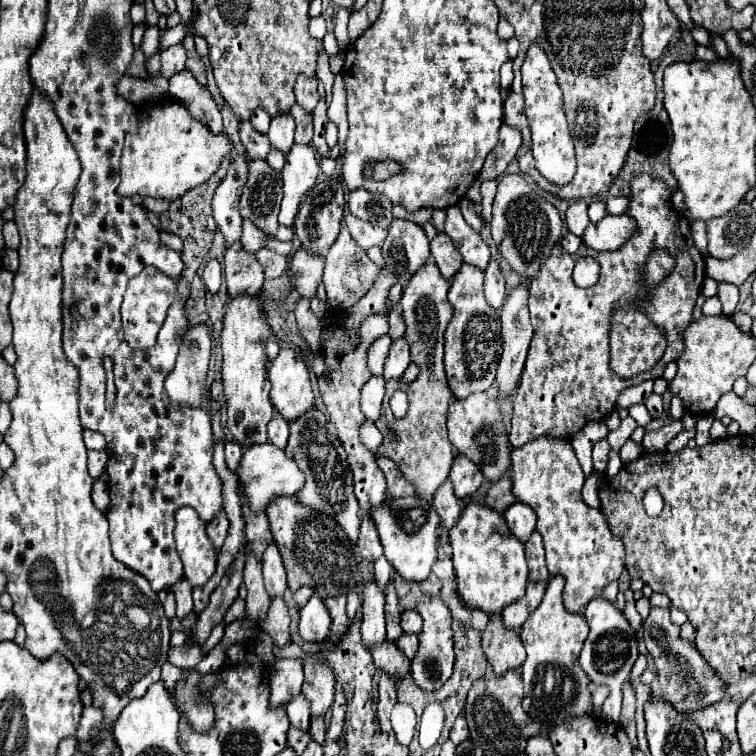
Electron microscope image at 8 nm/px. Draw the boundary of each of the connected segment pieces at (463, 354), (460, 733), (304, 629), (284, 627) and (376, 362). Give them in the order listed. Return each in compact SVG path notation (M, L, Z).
M463 264L457 274L451 280L451 290L449 290L449 302L453 306L453 318L445 330L445 374L451 392L455 398L465 398L477 390L487 390L497 372L497 364L501 358L501 320L499 320L499 310L491 308L483 296L483 272L477 266Z
M459 714L453 728L451 728L451 736L449 736L455 744L461 744L465 738L469 738L469 730L467 730L467 722L465 722L465 716Z
M313 594L311 600L301 608L299 632L307 642L323 642L329 636L329 628L331 628L329 610L321 602L321 598Z
M273 598L267 610L267 616L261 624L261 630L267 632L277 646L283 646L289 642L289 612L287 612L287 604L283 598Z
M381 336L371 346L371 352L369 352L369 368L371 368L373 374L377 374L377 376L383 374L383 366L385 366L385 360L387 360L387 354L389 354L391 344L393 344L393 338L391 336Z

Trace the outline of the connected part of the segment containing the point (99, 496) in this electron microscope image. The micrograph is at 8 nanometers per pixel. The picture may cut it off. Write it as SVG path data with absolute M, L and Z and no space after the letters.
M94 482L93 484L93 502L99 510L107 510L110 503L108 486L105 482Z

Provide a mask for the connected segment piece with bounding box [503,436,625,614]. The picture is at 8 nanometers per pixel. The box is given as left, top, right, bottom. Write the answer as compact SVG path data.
M535 438L511 454L511 478L513 492L519 502L511 504L503 516L511 532L525 544L535 530L543 536L547 570L551 576L561 574L565 578L563 602L569 612L581 612L585 604L597 596L603 596L603 588L619 580L625 568L625 548L621 538L613 536L599 510L585 506L581 500L581 488L585 474L575 458L569 440L563 438Z

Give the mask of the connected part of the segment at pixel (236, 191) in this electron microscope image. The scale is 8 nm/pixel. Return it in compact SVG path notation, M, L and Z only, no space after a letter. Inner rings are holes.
M237 156L229 170L225 180L219 184L213 196L213 216L219 226L219 230L225 236L225 246L229 242L235 242L241 238L241 214L239 214L239 198L241 198L241 188L247 182L247 172L249 172L249 156Z

